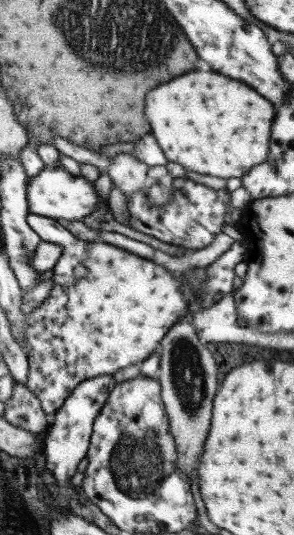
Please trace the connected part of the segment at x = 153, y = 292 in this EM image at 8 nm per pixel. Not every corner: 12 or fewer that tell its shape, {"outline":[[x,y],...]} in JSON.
{"outline":[[29,213],[63,248],[28,312],[23,385],[45,414],[145,360],[232,286],[234,241],[181,274]]}

